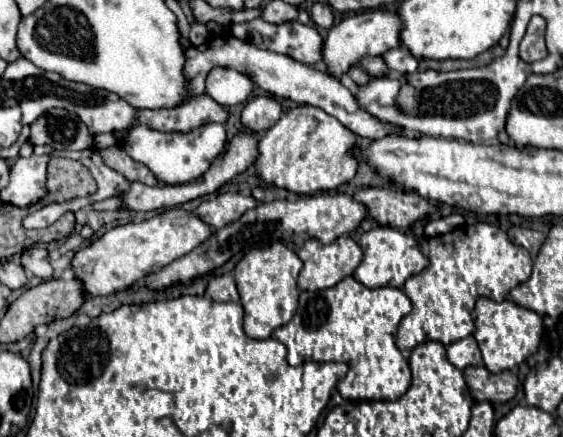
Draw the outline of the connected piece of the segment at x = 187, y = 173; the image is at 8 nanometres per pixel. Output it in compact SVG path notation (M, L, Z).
M135 124L123 140L123 148L133 160L143 162L159 182L169 186L187 184L199 180L211 162L223 152L225 128L223 124L203 124L195 128L195 132L155 132L153 128Z

